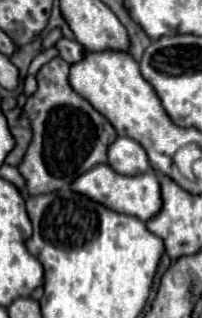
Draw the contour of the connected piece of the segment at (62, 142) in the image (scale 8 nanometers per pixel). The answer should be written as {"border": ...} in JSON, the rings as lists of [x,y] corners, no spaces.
{"border":[[[61,57],[45,63],[37,73],[39,87],[25,105],[31,117],[33,141],[17,169],[25,177],[31,195],[69,187],[91,167],[107,163],[107,149],[117,139],[115,127],[69,85],[69,67],[71,65]]]}

